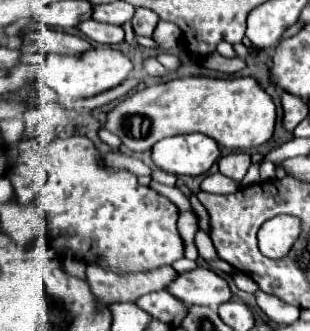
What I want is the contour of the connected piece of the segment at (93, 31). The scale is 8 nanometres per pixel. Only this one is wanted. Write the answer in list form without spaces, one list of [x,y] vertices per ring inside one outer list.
[[[84,20],[78,24],[78,30],[92,42],[98,44],[118,44],[124,40],[124,30],[114,24],[102,24],[96,20]]]

